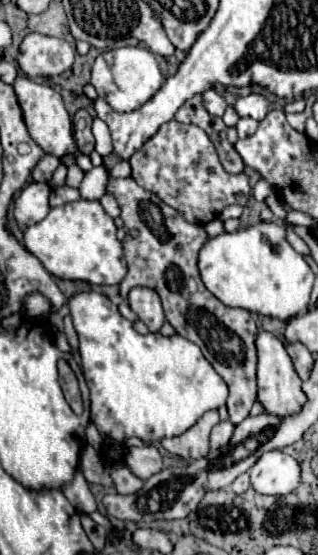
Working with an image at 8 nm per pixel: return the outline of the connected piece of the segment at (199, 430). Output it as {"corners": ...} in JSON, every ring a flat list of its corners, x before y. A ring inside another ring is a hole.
{"corners":[[210,412,204,414,190,430,186,430,186,434,180,434,178,438,164,438,162,446,174,454,180,456,184,460,198,460,198,458,206,458,208,454,208,438,210,438,210,430,214,428,214,424,218,424,218,412]]}

